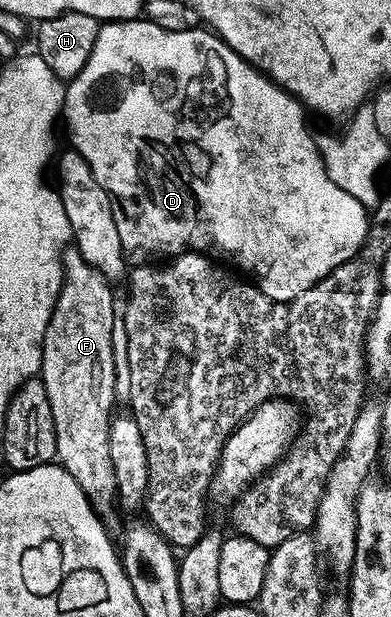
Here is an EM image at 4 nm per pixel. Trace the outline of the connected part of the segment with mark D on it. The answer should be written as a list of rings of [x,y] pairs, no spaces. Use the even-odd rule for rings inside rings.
[[[138,17],[135,19],[115,19],[101,23],[99,33],[95,37],[95,49],[91,49],[91,57],[87,61],[87,65],[83,65],[83,69],[79,69],[79,73],[74,79],[68,80],[65,89],[65,106],[63,108],[63,119],[69,122],[69,139],[72,150],[78,151],[87,163],[91,165],[91,173],[99,181],[99,185],[103,185],[103,189],[114,200],[113,216],[115,217],[115,225],[119,229],[119,241],[123,241],[123,249],[125,250],[125,258],[130,264],[145,265],[150,260],[157,261],[160,255],[169,255],[165,257],[176,257],[186,253],[200,253],[212,257],[214,260],[220,261],[222,264],[228,265],[230,268],[236,269],[238,272],[244,273],[246,276],[255,280],[255,286],[267,296],[268,299],[274,299],[277,303],[289,303],[295,297],[299,297],[303,293],[307,293],[307,289],[311,289],[319,281],[323,281],[323,277],[327,277],[335,269],[339,269],[339,265],[344,263],[352,263],[358,258],[363,241],[367,237],[367,229],[371,222],[370,212],[359,202],[355,201],[355,197],[351,197],[351,193],[346,193],[343,189],[339,189],[339,185],[335,185],[335,181],[331,181],[331,177],[327,177],[327,169],[323,165],[323,157],[317,148],[317,141],[314,132],[309,132],[309,127],[305,124],[306,108],[302,107],[289,91],[274,83],[268,74],[256,71],[249,62],[239,57],[239,53],[235,53],[229,48],[216,33],[208,29],[194,29],[192,31],[164,31],[159,29],[159,25],[155,25],[149,19]]]

